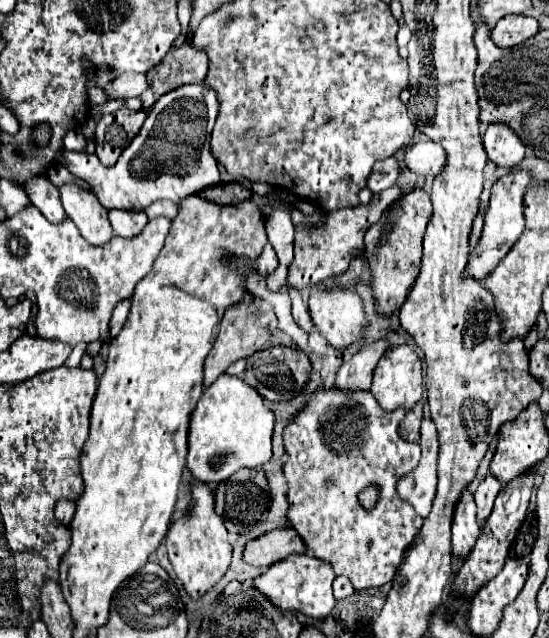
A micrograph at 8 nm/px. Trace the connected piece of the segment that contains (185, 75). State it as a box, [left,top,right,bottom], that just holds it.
[138,42,208,110]

